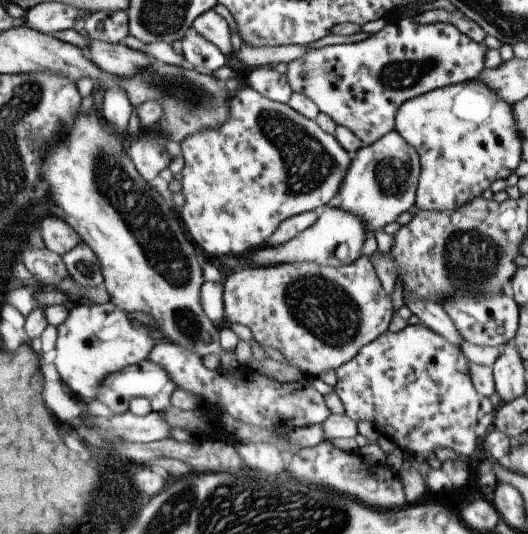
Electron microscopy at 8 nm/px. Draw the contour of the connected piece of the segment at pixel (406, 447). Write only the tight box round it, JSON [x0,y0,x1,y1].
[335,322,480,461]

